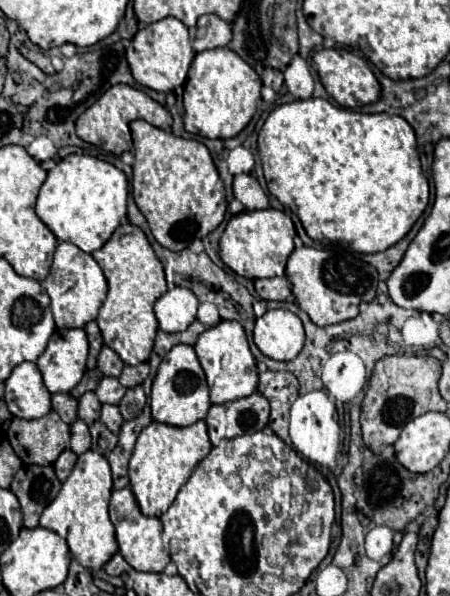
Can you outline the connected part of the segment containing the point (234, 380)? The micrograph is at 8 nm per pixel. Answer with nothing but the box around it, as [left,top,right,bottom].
[193,320,257,404]

